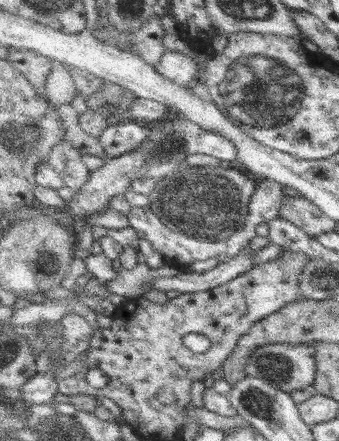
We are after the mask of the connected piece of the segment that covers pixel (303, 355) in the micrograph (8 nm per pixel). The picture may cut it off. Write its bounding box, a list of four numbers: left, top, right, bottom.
[246,344,317,392]

